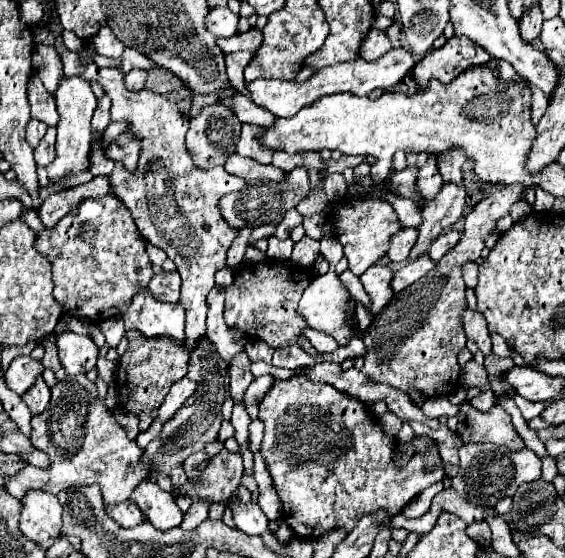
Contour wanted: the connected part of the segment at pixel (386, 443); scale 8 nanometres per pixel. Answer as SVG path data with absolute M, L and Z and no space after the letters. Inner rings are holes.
M303 377L275 379L273 387L259 403L259 419L265 423L261 455L281 497L285 509L283 519L299 537L305 539L321 537L333 529L345 529L351 533L363 515L377 511L397 515L425 487L443 481L445 477L441 467L427 469L423 457L411 457L411 461L399 469L393 463L397 439L383 433L383 427L371 417L365 403L355 401L329 385L311 385L311 381L303 381Z

